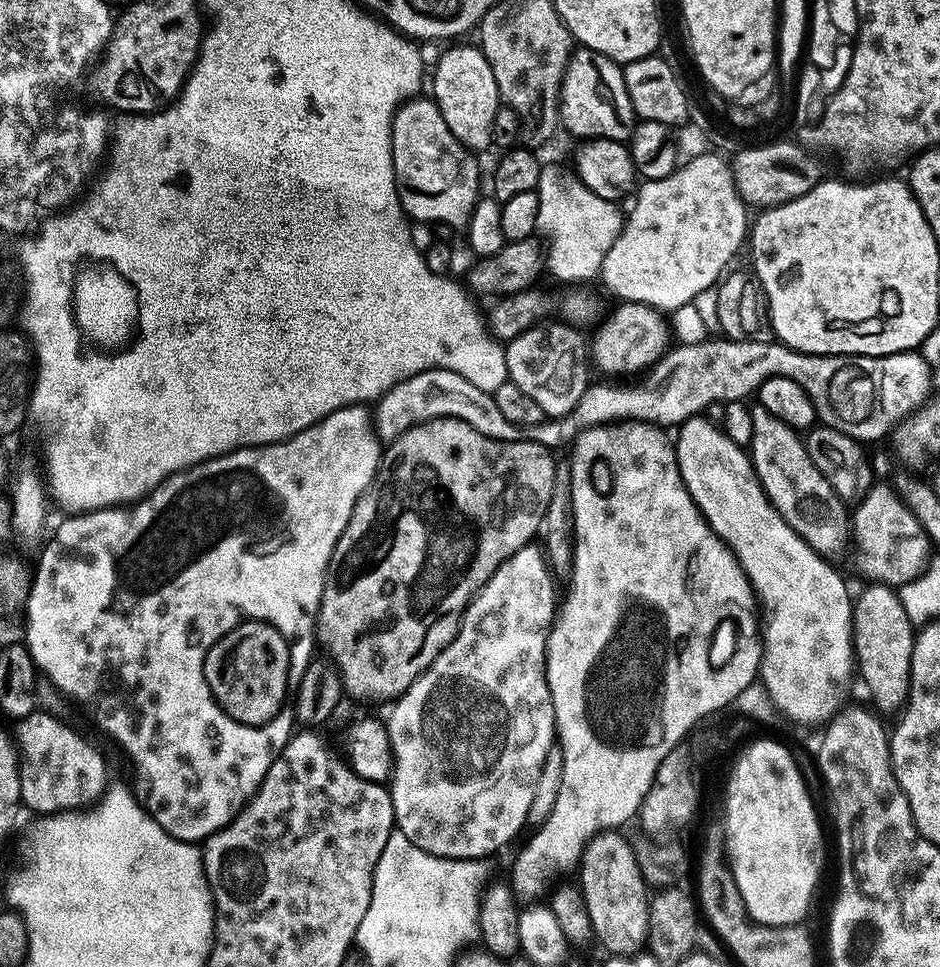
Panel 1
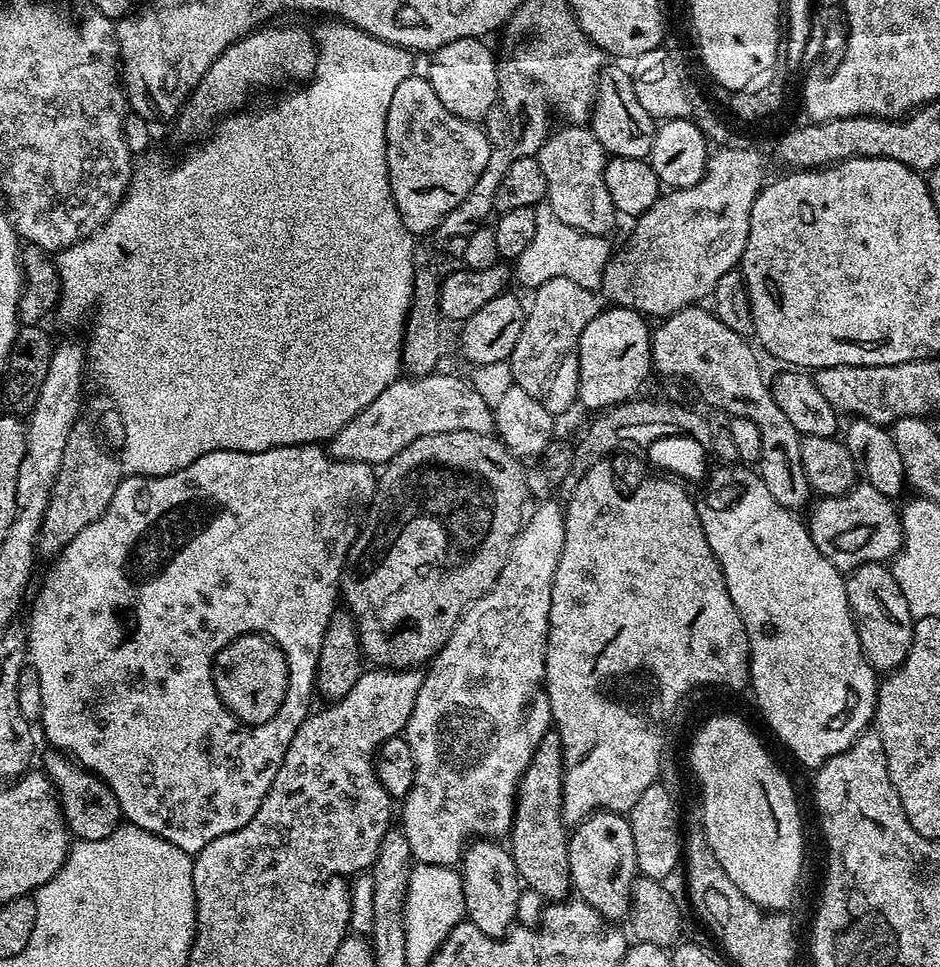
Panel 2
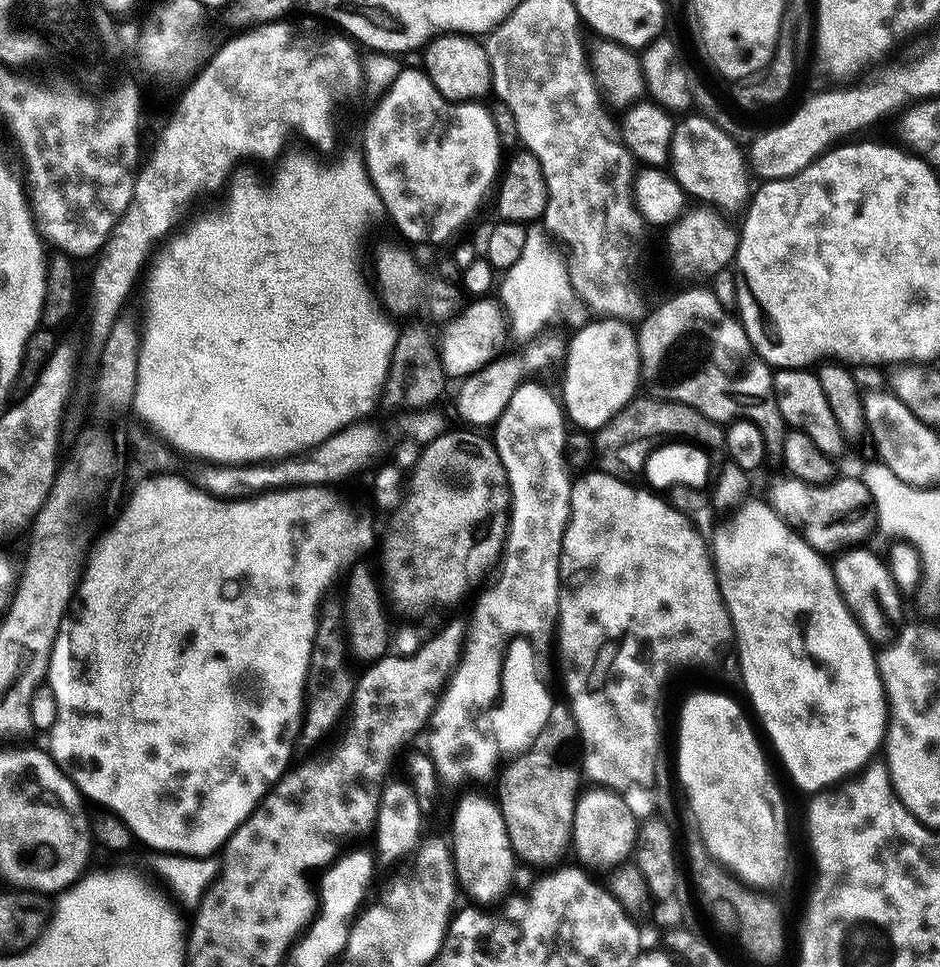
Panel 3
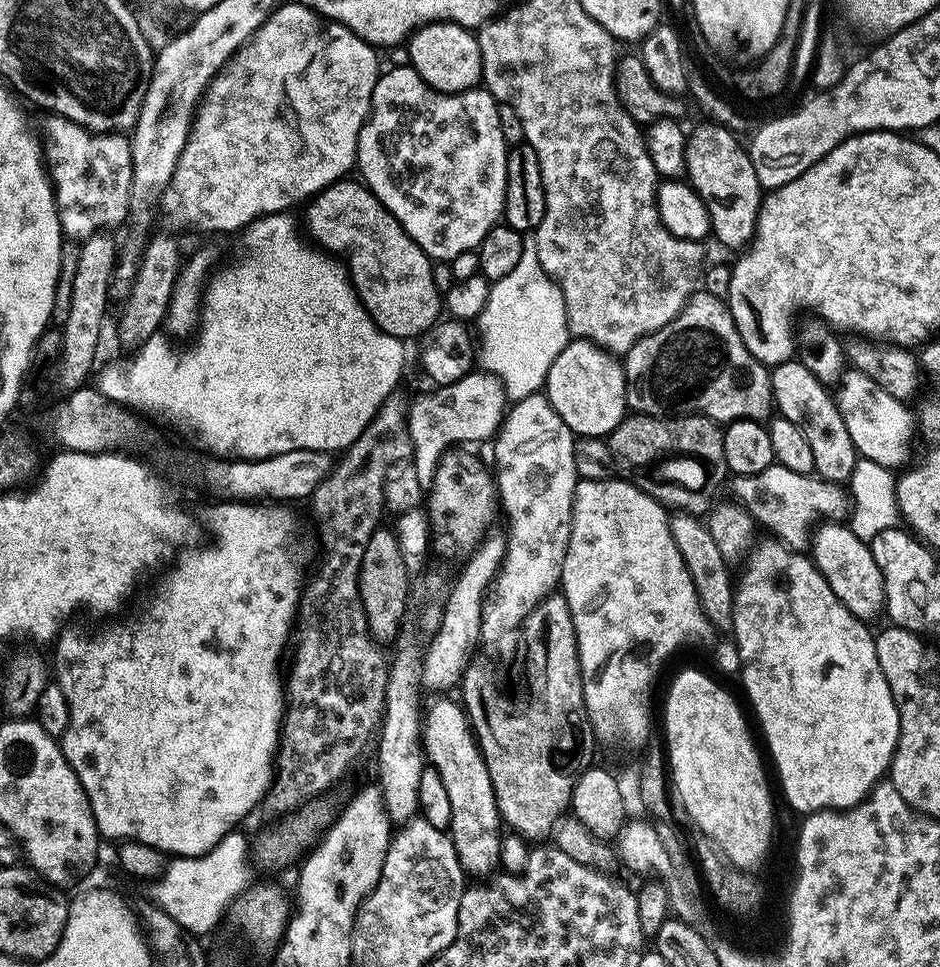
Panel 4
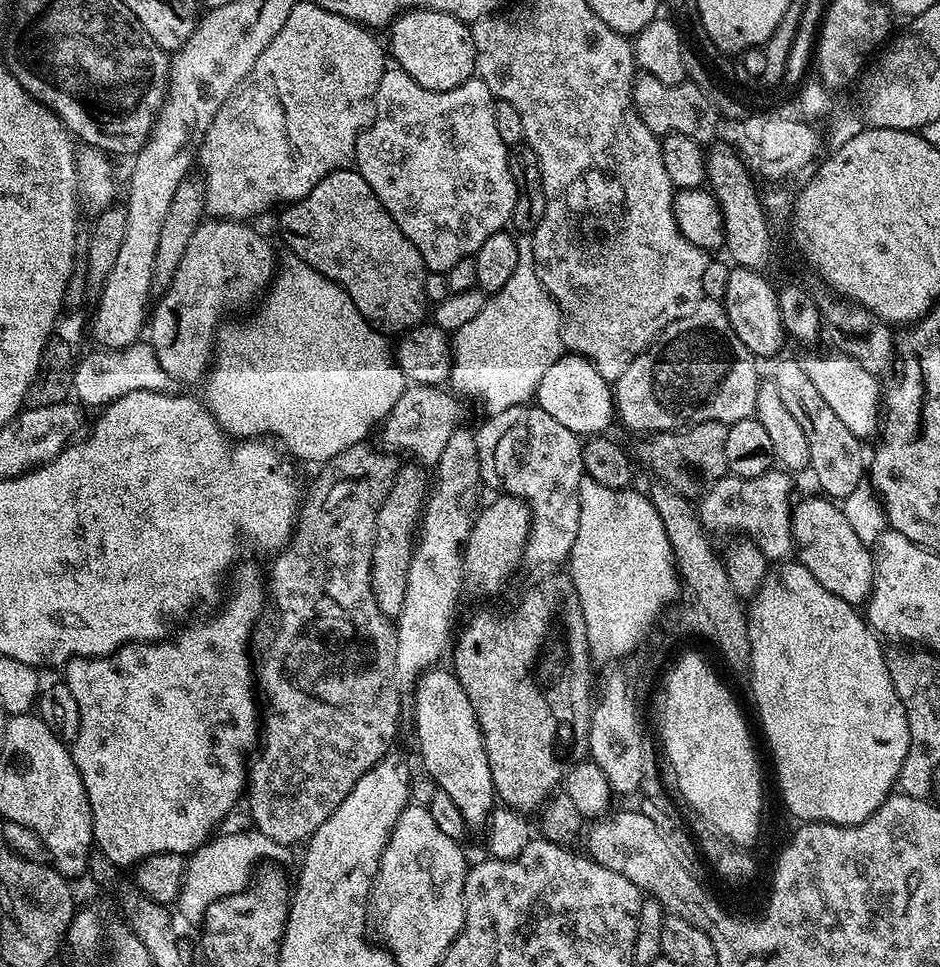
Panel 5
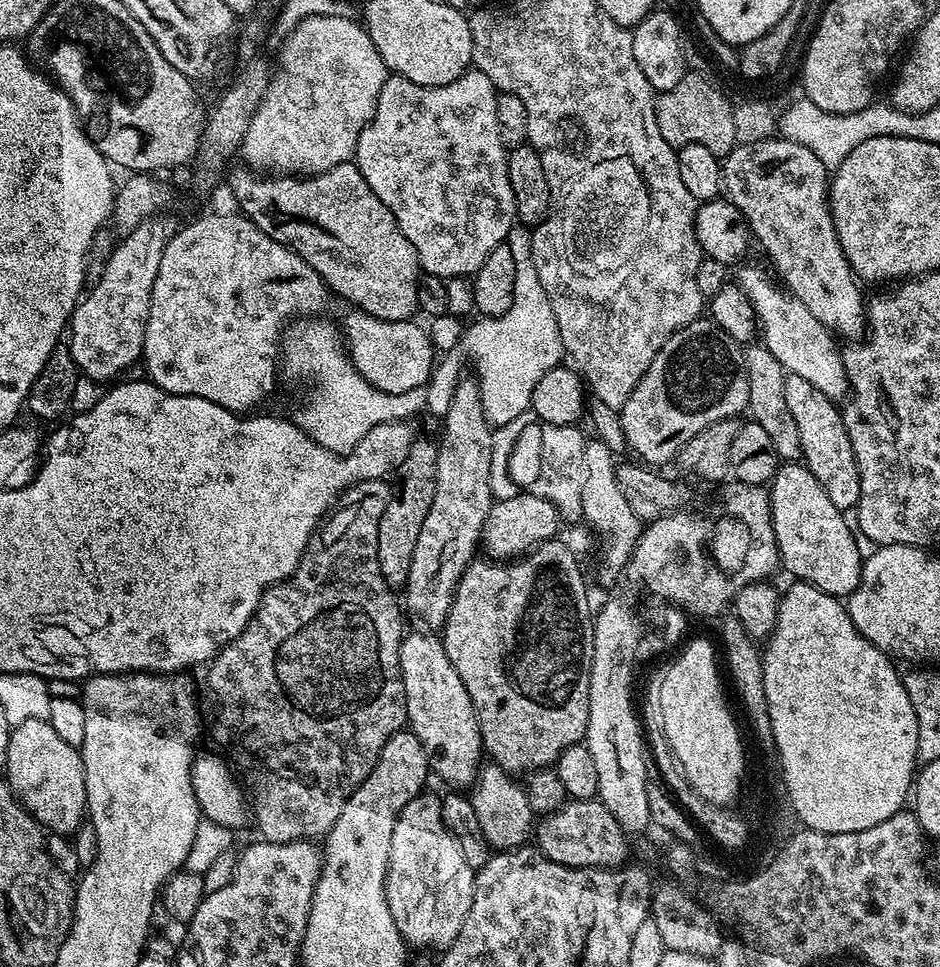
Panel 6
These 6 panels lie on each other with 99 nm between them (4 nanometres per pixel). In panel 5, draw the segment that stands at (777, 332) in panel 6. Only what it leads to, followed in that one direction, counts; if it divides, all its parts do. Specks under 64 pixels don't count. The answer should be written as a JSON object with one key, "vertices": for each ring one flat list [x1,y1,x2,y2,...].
{"vertices":[[827,350,821,356,808,356,800,360,802,370,810,382,814,382,818,394,822,394,826,406,838,414,838,418,860,441,867,441,867,436,875,437,882,424,882,386,878,377,870,374,860,363,854,362,846,354]]}

